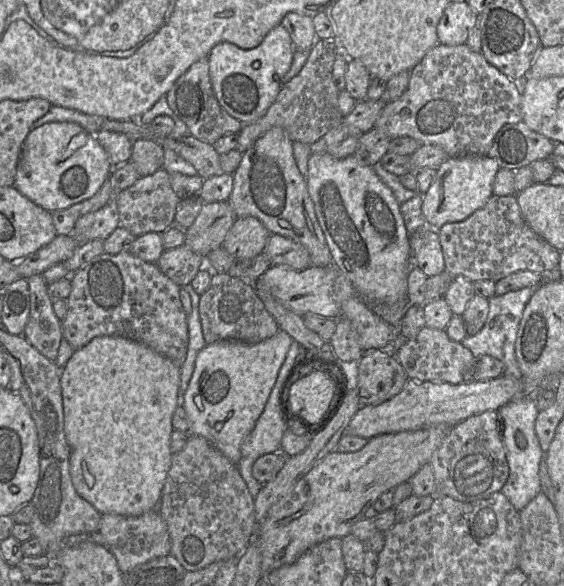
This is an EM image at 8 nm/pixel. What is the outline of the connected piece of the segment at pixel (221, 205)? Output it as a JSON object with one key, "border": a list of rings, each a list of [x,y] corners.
{"border":[[[227,201],[203,204],[193,224],[184,230],[184,245],[205,258],[212,250],[222,247],[236,219]]]}

